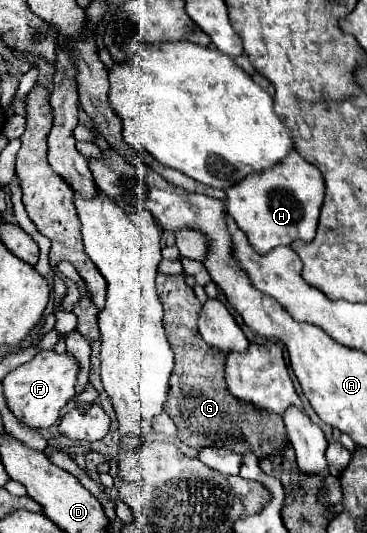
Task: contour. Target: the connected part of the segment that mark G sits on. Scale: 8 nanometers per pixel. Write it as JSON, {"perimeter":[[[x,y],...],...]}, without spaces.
{"perimeter":[[[158,273],[156,277],[156,289],[164,305],[166,339],[174,351],[174,369],[168,381],[170,389],[164,403],[164,413],[168,413],[178,427],[178,439],[198,451],[208,445],[216,445],[232,449],[240,455],[246,451],[252,451],[258,457],[278,453],[286,445],[286,429],[282,417],[270,411],[262,411],[252,403],[230,395],[224,381],[224,353],[210,347],[200,337],[196,321],[202,303],[196,299],[192,287],[186,285],[184,277],[184,273]]]}

